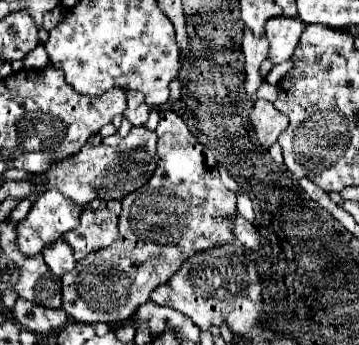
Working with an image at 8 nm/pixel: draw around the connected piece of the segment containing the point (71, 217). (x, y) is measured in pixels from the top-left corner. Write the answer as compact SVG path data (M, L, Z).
M47 190L37 198L29 216L19 222L17 248L27 256L37 256L45 246L55 244L67 230L79 224L81 206L63 198L57 190Z

